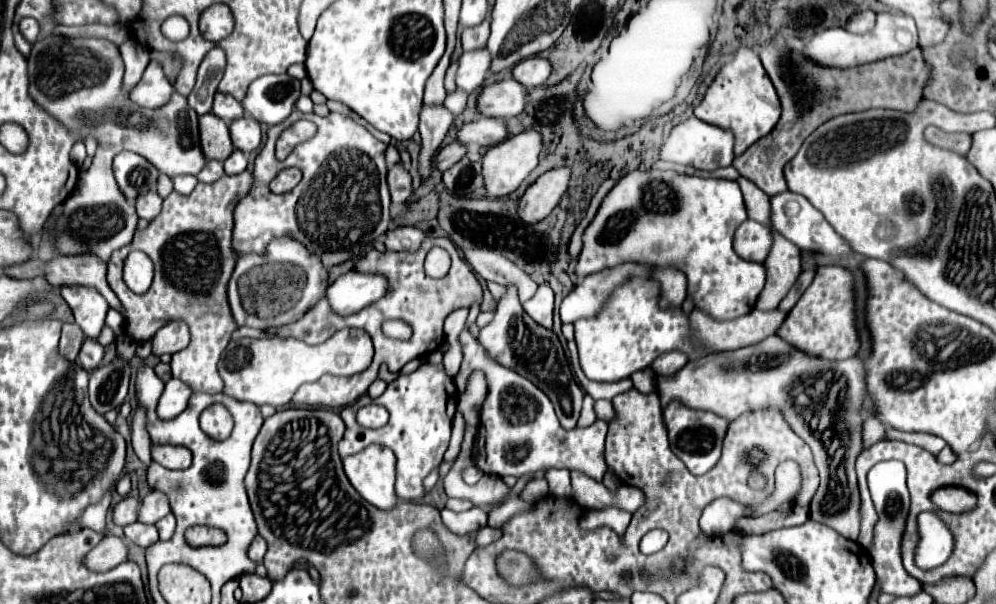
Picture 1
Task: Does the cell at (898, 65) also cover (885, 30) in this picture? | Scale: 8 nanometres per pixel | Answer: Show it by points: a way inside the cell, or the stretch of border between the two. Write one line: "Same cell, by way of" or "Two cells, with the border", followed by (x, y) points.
Two cells, with the border (812, 61), (823, 67), (850, 69), (875, 62), (876, 60), (883, 60), (888, 56), (905, 54), (919, 47)

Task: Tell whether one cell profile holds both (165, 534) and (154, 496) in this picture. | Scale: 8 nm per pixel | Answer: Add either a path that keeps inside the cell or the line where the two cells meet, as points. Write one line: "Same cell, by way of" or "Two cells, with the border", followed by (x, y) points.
Two cells, with the border (156, 525), (162, 518), (164, 518), (164, 516), (167, 516), (169, 513), (171, 513)

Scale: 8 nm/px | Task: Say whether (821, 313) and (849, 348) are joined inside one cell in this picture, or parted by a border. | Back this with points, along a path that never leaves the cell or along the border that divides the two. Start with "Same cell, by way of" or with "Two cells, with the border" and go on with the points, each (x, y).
Same cell, by way of (833, 327)

